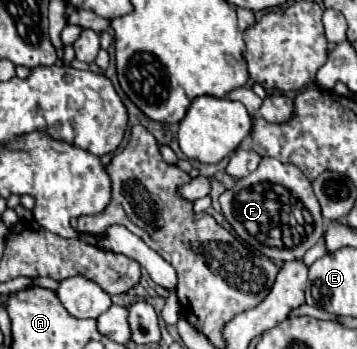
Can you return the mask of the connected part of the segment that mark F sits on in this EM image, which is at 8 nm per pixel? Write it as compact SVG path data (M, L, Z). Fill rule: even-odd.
M261 158L255 172L235 182L231 190L225 190L219 198L223 216L233 226L237 236L241 236L249 246L259 250L261 254L269 256L271 260L297 260L303 258L303 254L317 244L317 240L323 236L323 220L321 220L321 208L317 204L317 198L313 194L313 188L307 180L307 176L293 164L283 164L275 158Z

